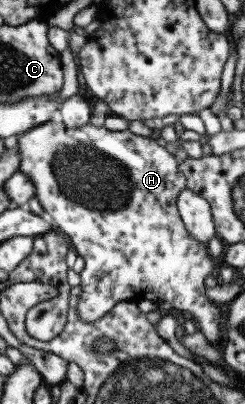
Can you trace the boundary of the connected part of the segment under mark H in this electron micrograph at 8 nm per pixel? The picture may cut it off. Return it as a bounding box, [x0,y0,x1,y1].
[17,117,222,347]

